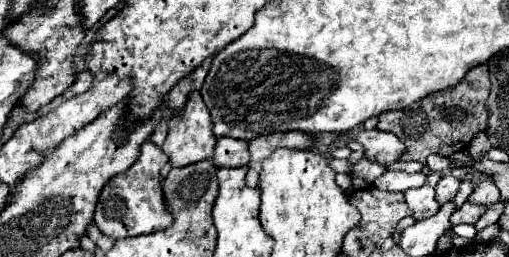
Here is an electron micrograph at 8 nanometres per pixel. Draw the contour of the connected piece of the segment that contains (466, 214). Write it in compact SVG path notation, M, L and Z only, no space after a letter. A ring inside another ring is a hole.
M463 203L461 209L457 209L457 213L451 215L451 227L459 225L459 223L471 223L475 225L477 219L485 213L485 207L483 205L471 205L471 203Z

